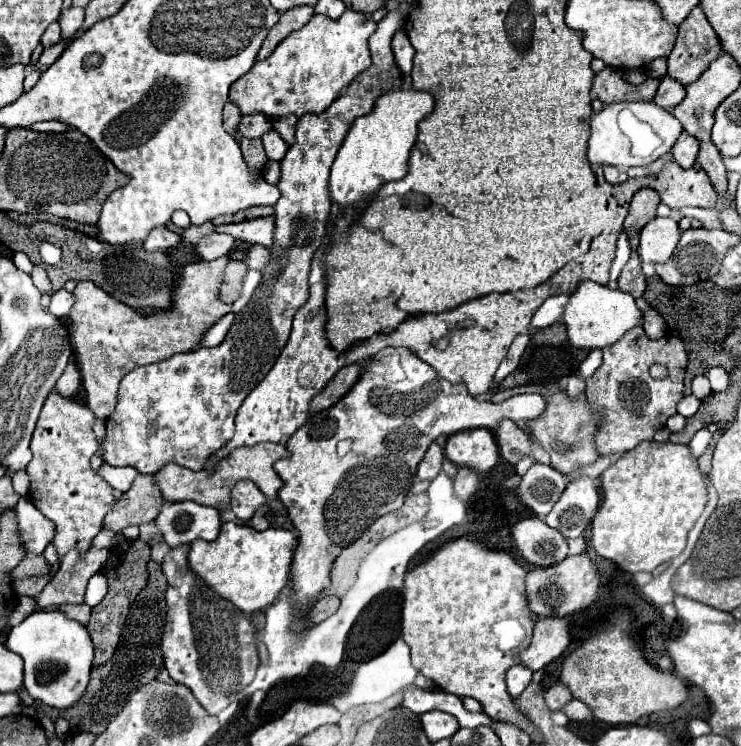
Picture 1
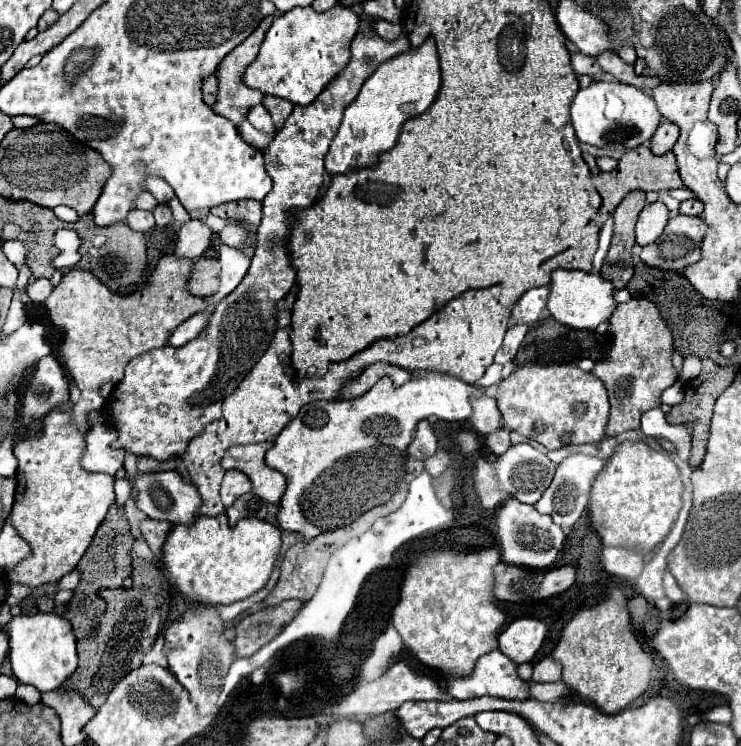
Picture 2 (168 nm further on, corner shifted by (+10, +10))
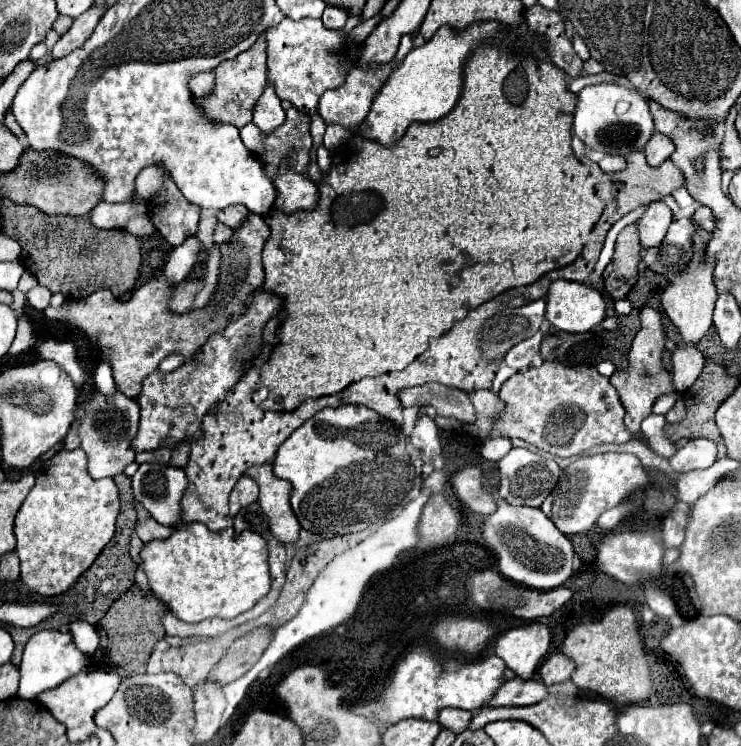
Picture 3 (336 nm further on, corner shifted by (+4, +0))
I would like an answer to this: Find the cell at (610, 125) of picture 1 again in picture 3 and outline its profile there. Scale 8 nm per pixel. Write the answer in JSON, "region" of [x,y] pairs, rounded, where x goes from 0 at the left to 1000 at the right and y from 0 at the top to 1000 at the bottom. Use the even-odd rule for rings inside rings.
{"region":[[[803,113],[787,118],[773,158],[773,180],[795,198],[814,206],[846,209],[852,204],[865,204],[879,180],[884,180],[884,164],[873,134],[860,121],[846,121],[835,113]]]}

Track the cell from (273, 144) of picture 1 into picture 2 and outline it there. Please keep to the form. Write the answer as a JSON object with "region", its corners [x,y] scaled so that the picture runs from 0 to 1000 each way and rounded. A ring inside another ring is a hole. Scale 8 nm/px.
{"region":[[[347,139],[336,147],[333,153],[333,161],[352,177],[360,177],[360,180],[371,180],[371,169],[366,164],[366,153],[358,147],[355,139]]]}

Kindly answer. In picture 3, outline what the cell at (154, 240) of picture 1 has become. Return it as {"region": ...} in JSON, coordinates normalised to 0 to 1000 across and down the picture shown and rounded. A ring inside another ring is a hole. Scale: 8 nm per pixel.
{"region":[[[179,290],[169,306],[179,316],[204,316],[209,311],[209,303],[204,300],[201,290]]]}

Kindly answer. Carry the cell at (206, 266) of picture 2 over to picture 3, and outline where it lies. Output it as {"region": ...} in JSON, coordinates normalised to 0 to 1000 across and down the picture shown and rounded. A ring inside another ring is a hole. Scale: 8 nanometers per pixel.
{"region":[[[247,375],[242,378],[236,386],[233,386],[233,397],[231,397],[231,405],[228,405],[228,413],[233,418],[255,418],[260,416],[260,402],[266,397],[266,391],[274,386],[274,375]]]}

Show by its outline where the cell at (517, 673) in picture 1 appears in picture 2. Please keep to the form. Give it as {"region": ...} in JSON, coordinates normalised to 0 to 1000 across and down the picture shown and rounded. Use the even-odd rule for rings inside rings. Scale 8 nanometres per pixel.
{"region":[[[676,871],[652,877],[633,906],[614,906],[606,912],[603,928],[611,938],[633,938],[655,930],[684,938],[714,936],[711,917],[698,903],[698,890],[682,882]]]}

